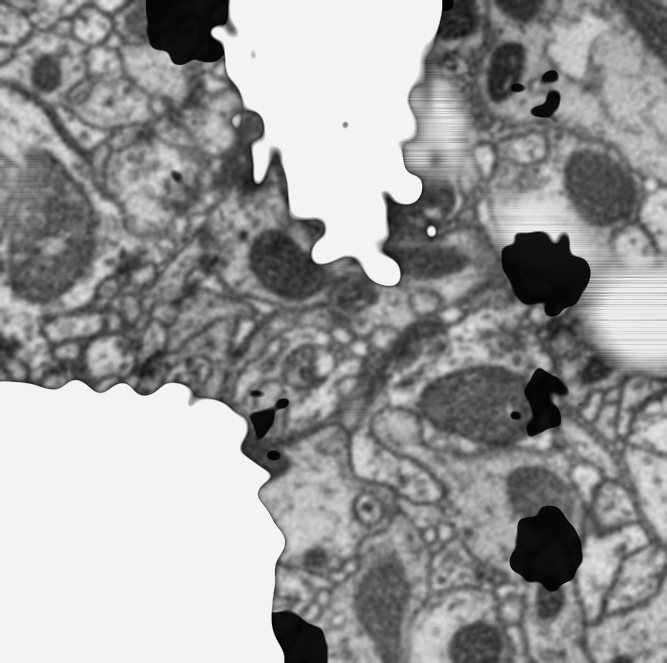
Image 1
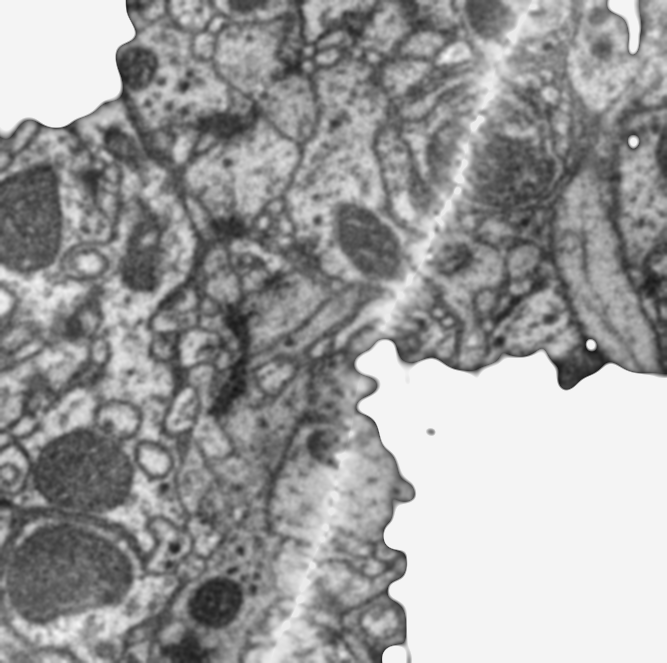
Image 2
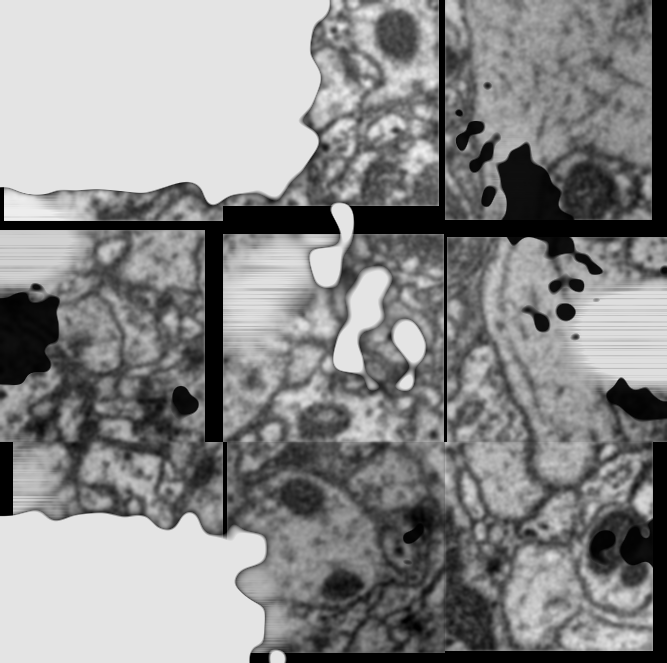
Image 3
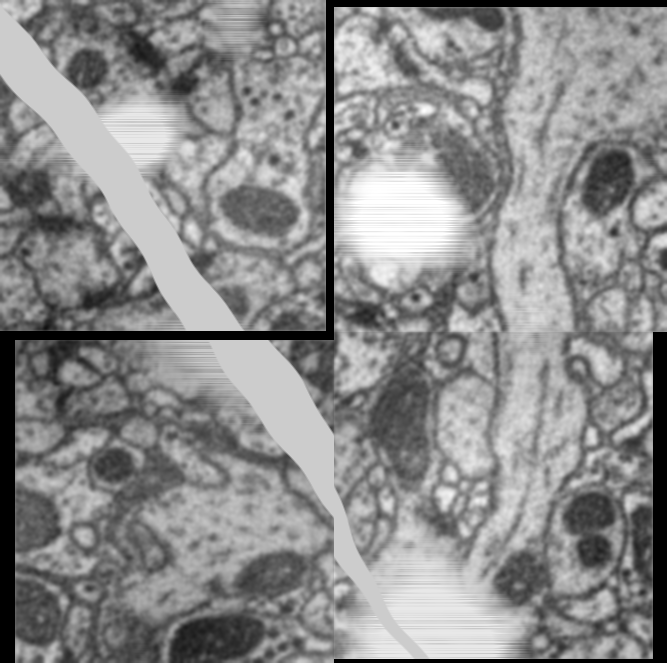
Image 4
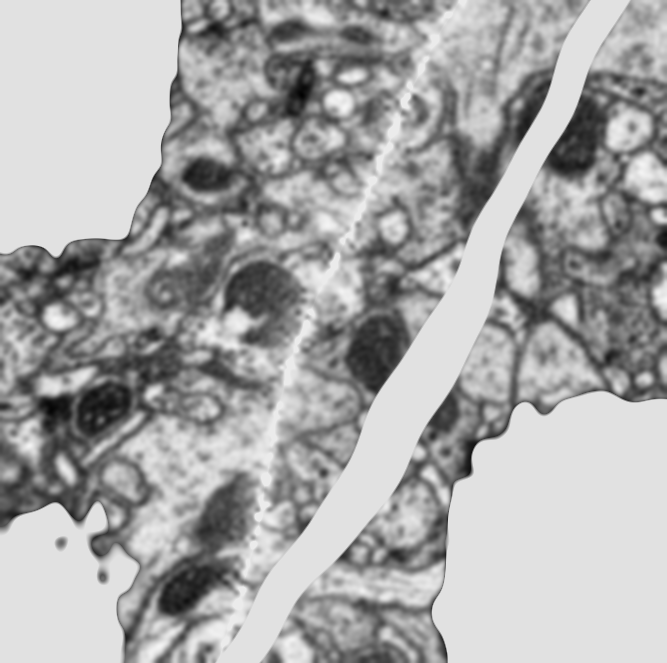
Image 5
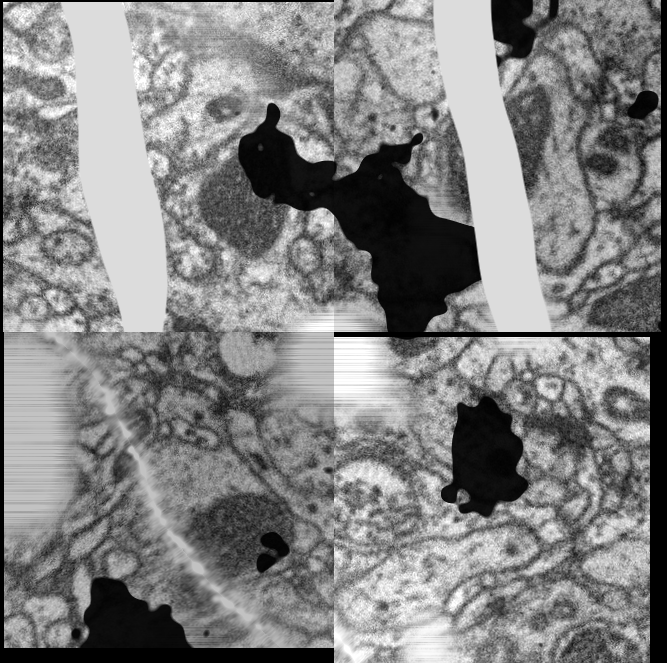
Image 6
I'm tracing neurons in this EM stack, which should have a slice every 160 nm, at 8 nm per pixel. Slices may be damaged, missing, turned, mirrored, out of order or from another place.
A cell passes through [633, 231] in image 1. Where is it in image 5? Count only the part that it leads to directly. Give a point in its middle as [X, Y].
[628, 128]

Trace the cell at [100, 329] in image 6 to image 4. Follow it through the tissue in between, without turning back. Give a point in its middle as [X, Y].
[482, 330]

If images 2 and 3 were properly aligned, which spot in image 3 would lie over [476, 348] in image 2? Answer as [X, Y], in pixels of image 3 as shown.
[426, 421]

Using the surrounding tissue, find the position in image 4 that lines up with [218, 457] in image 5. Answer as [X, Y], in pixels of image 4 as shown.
[229, 527]

